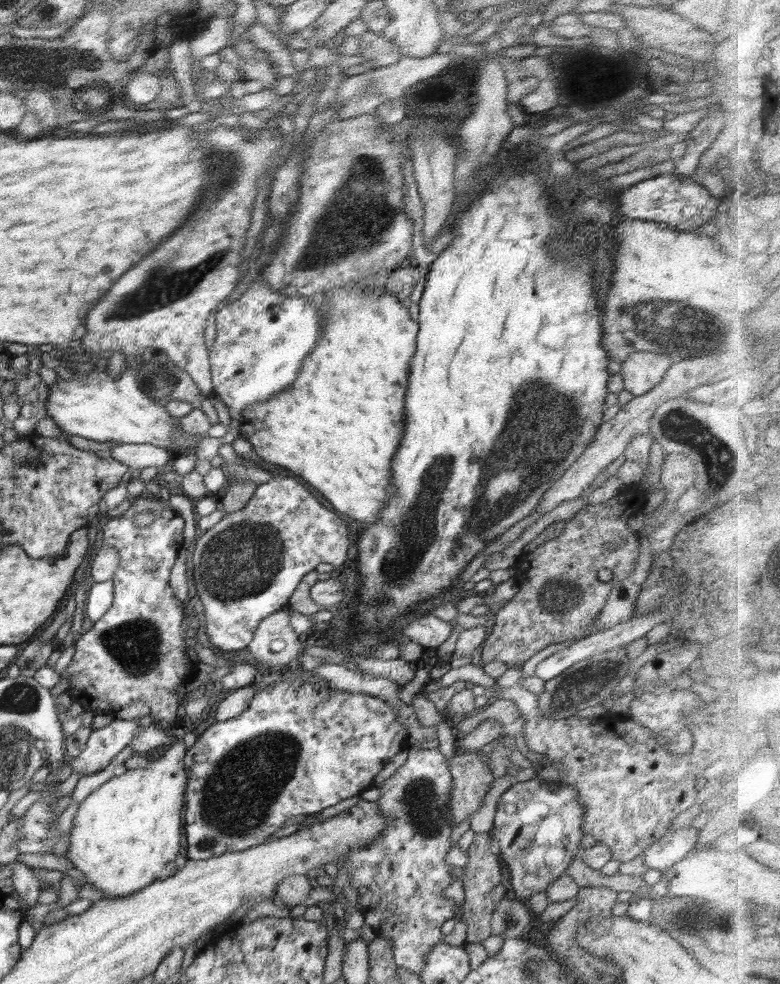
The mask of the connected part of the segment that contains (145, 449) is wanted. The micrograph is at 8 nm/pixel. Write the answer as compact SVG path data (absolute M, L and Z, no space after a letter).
M116 444L109 451L114 459L136 470L156 466L163 471L172 460L172 453L168 449L152 444Z

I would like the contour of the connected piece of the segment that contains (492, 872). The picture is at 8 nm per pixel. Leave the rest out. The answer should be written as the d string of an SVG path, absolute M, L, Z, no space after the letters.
M476 833L468 851L470 862L463 867L464 875L462 880L465 902L462 904L462 921L466 923L466 942L480 943L486 940L492 932L492 911L494 907L504 898L504 886L502 885L502 864L500 859L494 854L490 835L486 833Z

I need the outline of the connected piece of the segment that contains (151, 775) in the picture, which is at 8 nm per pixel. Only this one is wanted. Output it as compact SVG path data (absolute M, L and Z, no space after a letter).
M179 740L151 758L146 768L120 769L79 803L80 808L70 830L70 845L66 855L73 868L83 872L85 883L91 883L101 890L104 899L124 897L142 890L142 887L157 881L166 872L166 864L174 861L180 854L180 840L184 838L184 792L188 780L184 763L186 752L185 742Z

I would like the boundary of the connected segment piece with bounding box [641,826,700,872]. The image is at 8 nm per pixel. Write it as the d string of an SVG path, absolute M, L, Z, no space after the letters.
M691 826L667 833L641 852L644 856L644 864L649 869L666 872L696 848L699 831L700 829Z

